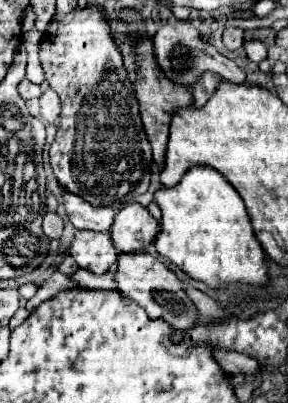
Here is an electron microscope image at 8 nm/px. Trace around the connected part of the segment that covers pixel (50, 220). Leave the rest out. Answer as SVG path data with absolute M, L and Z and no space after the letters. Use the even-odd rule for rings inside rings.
M47 213L43 217L43 231L49 239L59 239L63 233L63 221L57 213Z

